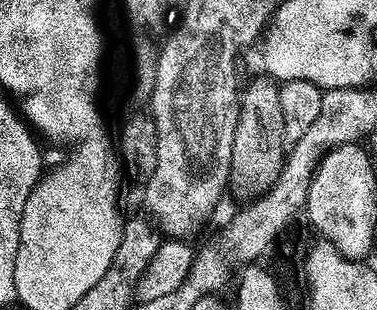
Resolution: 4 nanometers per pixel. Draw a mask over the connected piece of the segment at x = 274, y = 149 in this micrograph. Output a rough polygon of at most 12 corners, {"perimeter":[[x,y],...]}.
{"perimeter":[[242,85],[229,182],[272,186],[281,170],[279,86]]}

